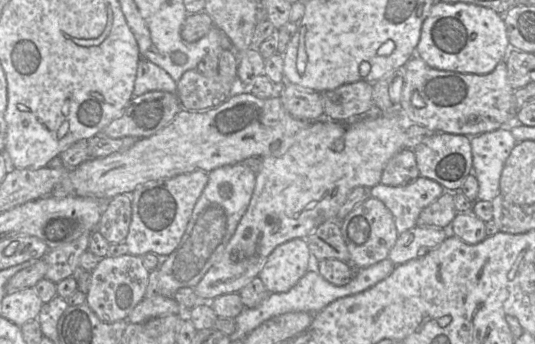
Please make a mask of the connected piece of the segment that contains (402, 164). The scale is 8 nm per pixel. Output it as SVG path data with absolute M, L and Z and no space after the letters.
M402 149L395 154L383 169L381 183L402 186L420 176L414 149Z

